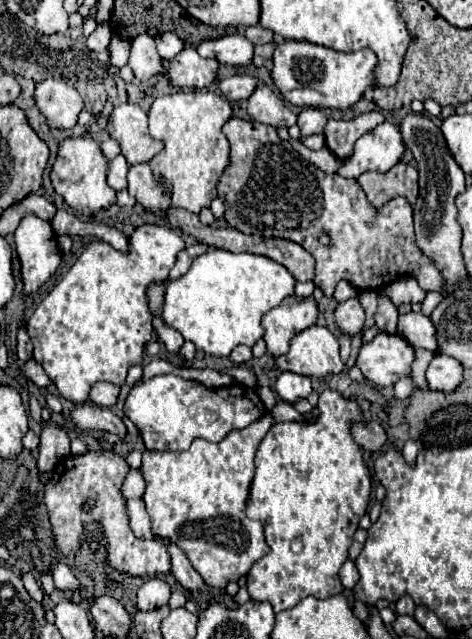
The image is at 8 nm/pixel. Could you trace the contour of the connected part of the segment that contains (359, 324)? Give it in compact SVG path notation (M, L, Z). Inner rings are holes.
M349 298L349 300L341 302L335 308L335 322L341 332L345 332L349 336L357 336L363 330L363 322L365 322L365 312L363 312L359 300Z

